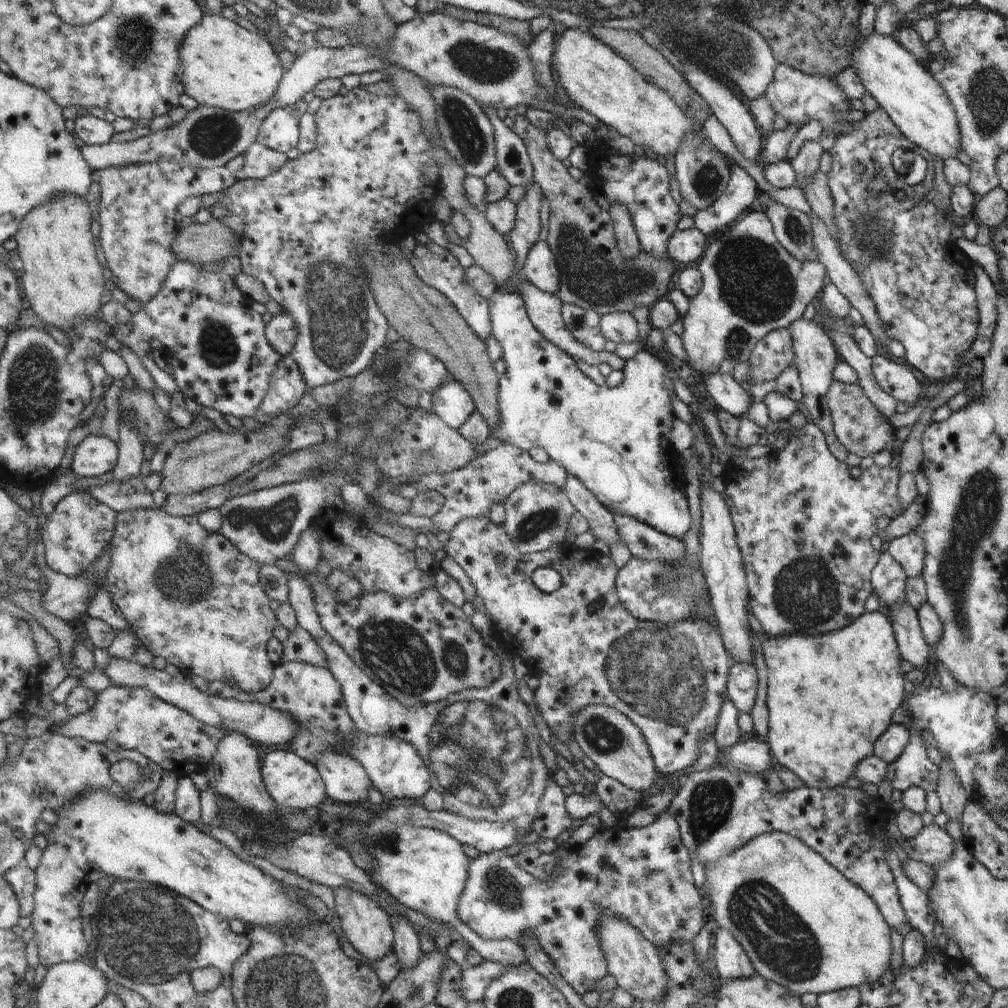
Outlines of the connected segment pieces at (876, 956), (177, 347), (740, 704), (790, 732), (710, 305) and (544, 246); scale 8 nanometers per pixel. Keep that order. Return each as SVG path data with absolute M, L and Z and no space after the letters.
M769 831L760 834L753 837L749 843L745 843L743 847L733 851L731 855L706 865L703 870L705 871L705 882L709 884L708 895L713 907L712 927L727 929L727 932L734 936L734 939L742 946L743 952L751 961L754 972L765 980L780 984L799 997L805 992L813 992L818 995L843 990L847 987L859 987L862 984L875 983L884 974L884 971L888 970L889 955L891 954L889 926L882 919L877 907L874 906L874 902L856 884L849 882L838 870L827 864L819 854L813 852L798 838L781 831Z
M178 261L156 298L133 313L127 324L116 326L113 335L122 346L126 345L140 358L144 353L150 352L151 340L158 339L169 352L173 376L186 397L203 407L232 414L235 418L252 417L269 392L269 382L280 360L284 359L269 342L267 324L261 314L251 308L252 301L252 298L238 287L235 278L226 273L212 272L199 263Z
M734 663L728 668L727 698L739 712L749 713L755 698L757 679L753 665Z
M747 607L747 619L749 620L749 628L753 636L756 636L757 640L759 640L759 646L761 646L762 655L767 667L766 707L768 710L768 732L766 737L767 744L769 744L769 748L771 749L770 754L776 766L785 766L787 770L793 772L807 787L828 789L841 786L852 775L855 763L859 763L862 758L872 754L873 743L882 732L885 732L890 723L893 710L902 703L903 678L905 678L905 674L899 669L899 662L901 662L902 658L886 614L880 609L870 613L864 611L861 616L858 616L839 630L813 636L801 636L801 633L767 636L762 631L759 621L753 616L752 610L749 607Z
M750 210L739 216L729 228L722 230L715 238L709 239L702 258L695 262L694 265L701 275L702 285L698 294L688 302L688 311L683 317L684 331L681 339L687 356L686 362L688 366L695 371L695 374L699 376L700 380L701 377L713 375L714 373L731 375L731 370L733 370L737 364L748 361L751 349L755 346L757 340L772 330L787 328L788 324L791 324L796 318L801 317L805 306L807 306L809 302L816 303L820 292L823 291L823 278L825 278L826 274L823 265L817 260L801 262L793 258L793 256L777 242L766 214Z
M537 241L529 251L527 262L523 266L523 274L537 288L548 293L555 293L560 287L560 270L556 256L547 241Z

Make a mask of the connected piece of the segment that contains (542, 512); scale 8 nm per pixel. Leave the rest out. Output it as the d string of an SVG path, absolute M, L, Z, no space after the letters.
M527 483L512 492L503 506L506 516L503 526L522 553L550 551L567 543L567 526L576 508L565 490L549 483Z

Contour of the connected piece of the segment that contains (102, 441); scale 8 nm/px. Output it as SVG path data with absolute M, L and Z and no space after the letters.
M88 435L74 450L71 468L79 476L99 478L117 466L120 448L108 437Z

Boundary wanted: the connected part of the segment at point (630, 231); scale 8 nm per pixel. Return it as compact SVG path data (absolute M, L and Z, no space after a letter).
M615 201L610 205L609 212L615 224L620 252L627 258L639 256L643 248L629 207L621 201Z

